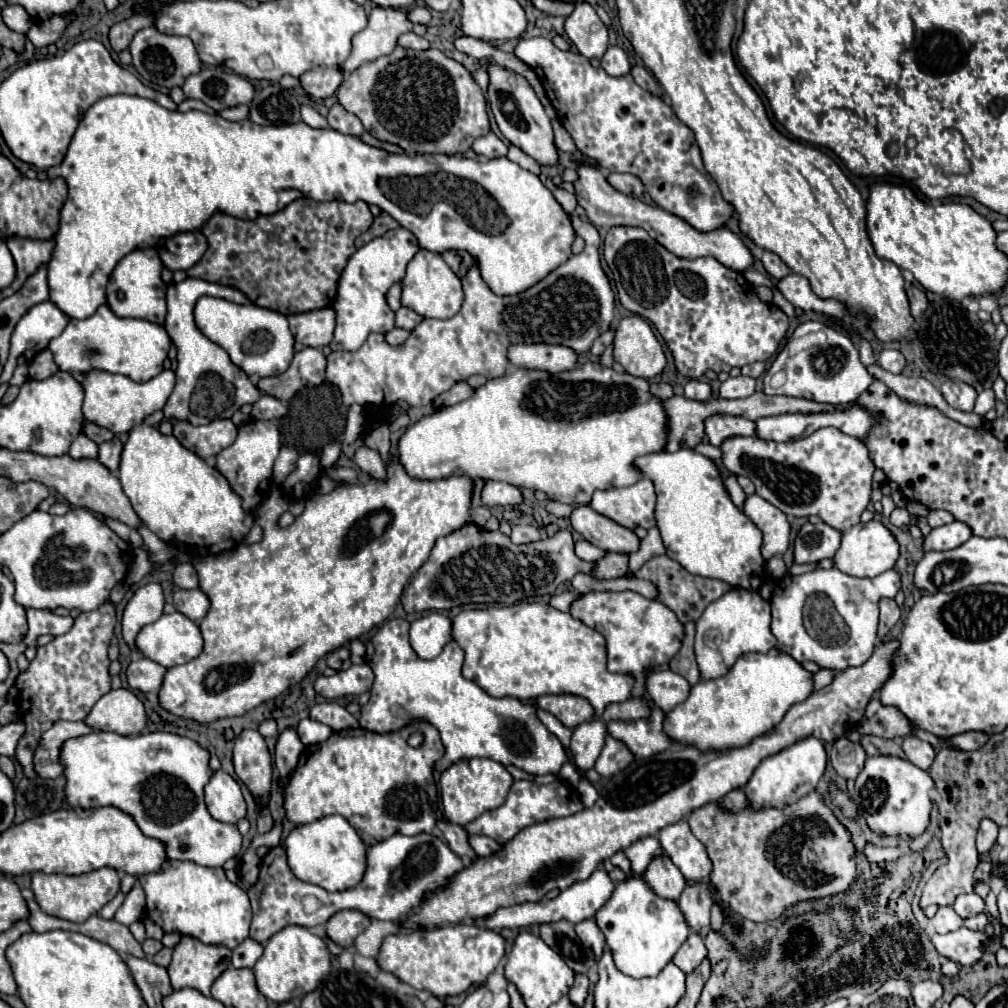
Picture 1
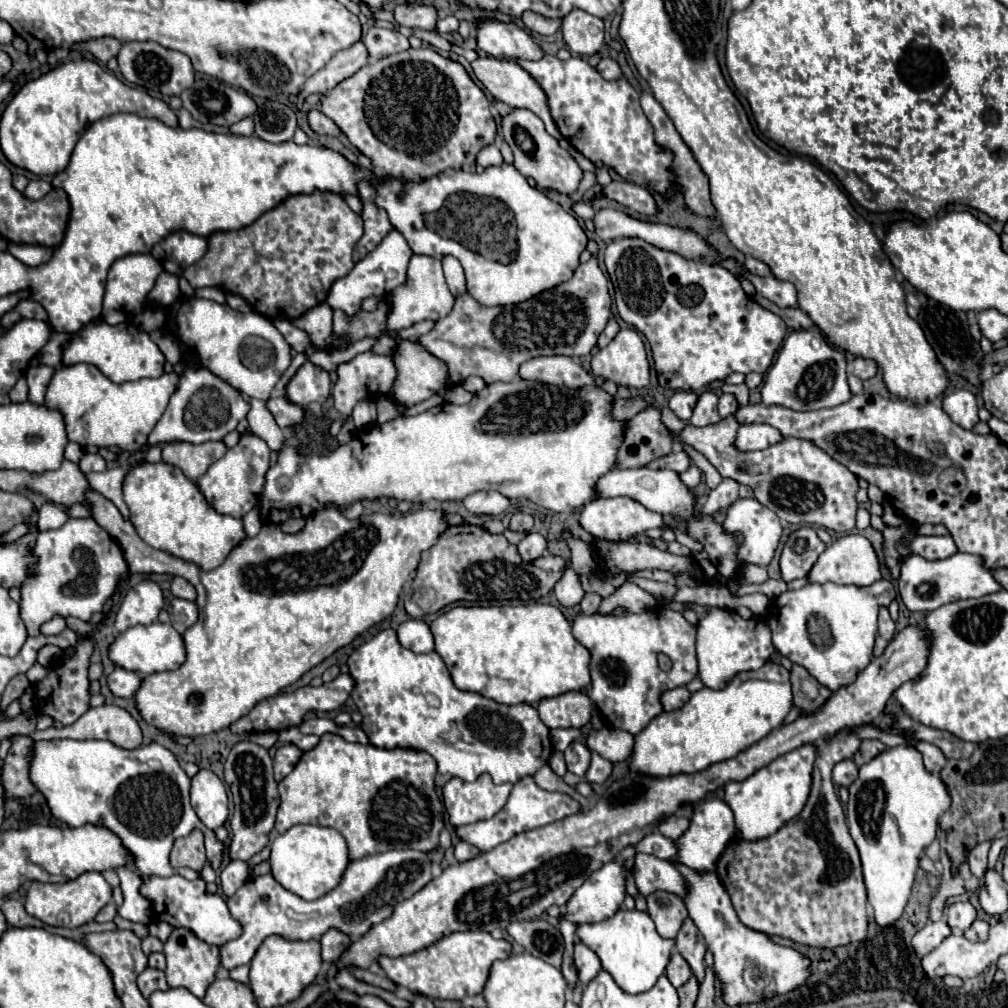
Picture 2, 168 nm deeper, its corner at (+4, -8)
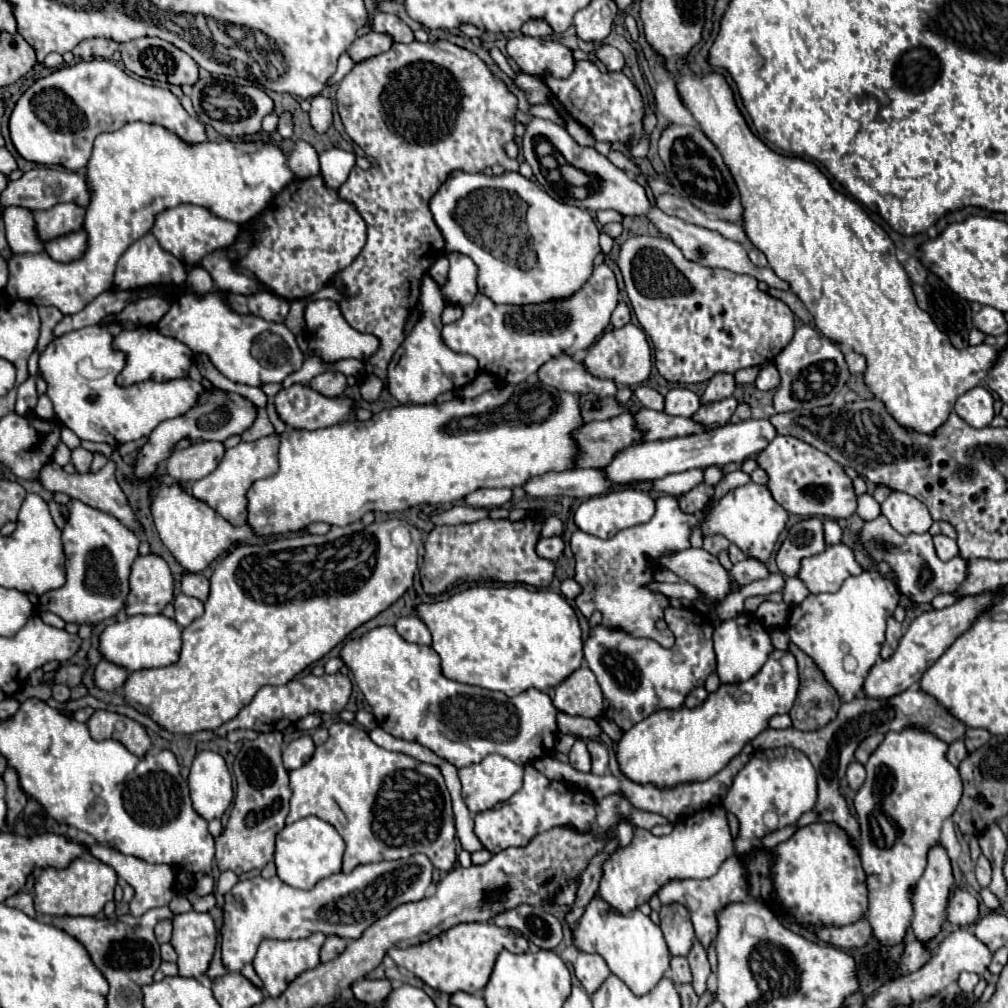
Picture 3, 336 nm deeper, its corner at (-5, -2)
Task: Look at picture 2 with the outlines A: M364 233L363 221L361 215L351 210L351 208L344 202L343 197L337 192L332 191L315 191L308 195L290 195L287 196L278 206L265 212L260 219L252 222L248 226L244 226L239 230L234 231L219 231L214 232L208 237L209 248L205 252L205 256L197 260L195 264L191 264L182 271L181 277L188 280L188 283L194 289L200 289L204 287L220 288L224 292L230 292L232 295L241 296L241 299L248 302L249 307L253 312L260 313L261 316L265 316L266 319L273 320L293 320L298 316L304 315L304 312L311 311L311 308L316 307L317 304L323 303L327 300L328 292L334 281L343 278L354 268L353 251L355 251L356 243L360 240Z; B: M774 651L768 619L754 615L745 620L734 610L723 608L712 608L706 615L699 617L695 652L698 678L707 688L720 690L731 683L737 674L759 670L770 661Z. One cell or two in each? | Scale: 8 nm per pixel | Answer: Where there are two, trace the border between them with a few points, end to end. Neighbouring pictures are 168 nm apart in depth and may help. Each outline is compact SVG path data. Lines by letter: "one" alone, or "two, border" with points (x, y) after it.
A: one
B: one

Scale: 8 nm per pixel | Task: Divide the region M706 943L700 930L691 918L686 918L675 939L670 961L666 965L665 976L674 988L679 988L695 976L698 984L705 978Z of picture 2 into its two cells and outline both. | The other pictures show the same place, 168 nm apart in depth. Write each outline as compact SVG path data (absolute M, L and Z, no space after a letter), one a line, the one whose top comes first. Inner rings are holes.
M686 918L680 927L675 939L675 950L678 950L686 960L698 984L702 984L705 978L704 955L707 949L704 937L701 936L700 930L691 918Z
M672 949L670 961L666 965L665 976L668 977L674 988L679 988L692 976L690 966L678 950Z

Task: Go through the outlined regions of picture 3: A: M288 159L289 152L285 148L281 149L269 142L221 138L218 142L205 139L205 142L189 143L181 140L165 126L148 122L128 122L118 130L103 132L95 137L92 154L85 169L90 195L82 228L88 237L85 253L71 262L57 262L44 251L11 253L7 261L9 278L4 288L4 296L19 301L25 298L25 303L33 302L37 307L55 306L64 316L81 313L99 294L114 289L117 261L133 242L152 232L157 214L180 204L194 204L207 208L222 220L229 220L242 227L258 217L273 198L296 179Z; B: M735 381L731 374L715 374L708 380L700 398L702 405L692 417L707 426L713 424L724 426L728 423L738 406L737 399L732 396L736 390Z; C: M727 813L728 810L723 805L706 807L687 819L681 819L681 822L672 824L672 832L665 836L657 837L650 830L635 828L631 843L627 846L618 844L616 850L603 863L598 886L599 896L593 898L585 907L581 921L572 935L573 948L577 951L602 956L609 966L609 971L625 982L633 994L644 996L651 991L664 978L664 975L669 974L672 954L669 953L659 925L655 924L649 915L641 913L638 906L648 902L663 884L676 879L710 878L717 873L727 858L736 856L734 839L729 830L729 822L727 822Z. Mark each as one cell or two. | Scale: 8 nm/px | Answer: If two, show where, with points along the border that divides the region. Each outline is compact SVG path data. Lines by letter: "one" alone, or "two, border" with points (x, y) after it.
A: one
B: two, border (731, 396), (724, 397), (707, 405), (701, 405)
C: two, border (598, 896), (621, 913), (625, 914), (635, 908), (637, 909)

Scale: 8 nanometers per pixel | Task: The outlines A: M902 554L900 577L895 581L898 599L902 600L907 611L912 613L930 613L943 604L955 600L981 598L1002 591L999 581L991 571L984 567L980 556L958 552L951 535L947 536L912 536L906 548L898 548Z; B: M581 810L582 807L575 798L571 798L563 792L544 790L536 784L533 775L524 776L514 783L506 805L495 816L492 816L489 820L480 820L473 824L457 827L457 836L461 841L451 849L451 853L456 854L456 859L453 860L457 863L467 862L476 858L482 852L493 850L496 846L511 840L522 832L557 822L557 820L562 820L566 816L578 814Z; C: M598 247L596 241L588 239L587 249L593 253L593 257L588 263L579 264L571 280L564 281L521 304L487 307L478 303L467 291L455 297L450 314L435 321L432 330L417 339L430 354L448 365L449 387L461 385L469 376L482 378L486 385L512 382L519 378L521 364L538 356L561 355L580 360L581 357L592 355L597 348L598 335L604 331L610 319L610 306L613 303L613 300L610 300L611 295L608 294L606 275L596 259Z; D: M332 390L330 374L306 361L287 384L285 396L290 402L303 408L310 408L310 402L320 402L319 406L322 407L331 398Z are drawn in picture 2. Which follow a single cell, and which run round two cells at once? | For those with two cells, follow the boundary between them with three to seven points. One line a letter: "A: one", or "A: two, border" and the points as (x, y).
A: two, border (958, 552), (942, 559), (933, 560), (914, 552), (908, 552), (903, 555)
B: two, border (461, 841), (471, 843), (480, 852)
C: one
D: one

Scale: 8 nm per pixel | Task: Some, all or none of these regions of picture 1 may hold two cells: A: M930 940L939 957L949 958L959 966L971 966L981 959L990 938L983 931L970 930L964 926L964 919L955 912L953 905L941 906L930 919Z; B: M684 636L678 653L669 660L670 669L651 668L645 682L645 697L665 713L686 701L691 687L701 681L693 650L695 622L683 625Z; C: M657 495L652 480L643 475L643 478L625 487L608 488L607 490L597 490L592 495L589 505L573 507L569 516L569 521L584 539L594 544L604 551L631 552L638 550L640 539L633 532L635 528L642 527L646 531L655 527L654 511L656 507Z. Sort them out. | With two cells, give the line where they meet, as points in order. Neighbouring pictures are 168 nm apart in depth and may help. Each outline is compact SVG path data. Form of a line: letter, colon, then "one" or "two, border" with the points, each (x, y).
A: two, border (963, 926), (942, 934), (932, 932)
B: two, border (669, 669), (678, 673), (691, 686)
C: two, border (588, 505), (601, 515), (613, 519), (632, 531)

